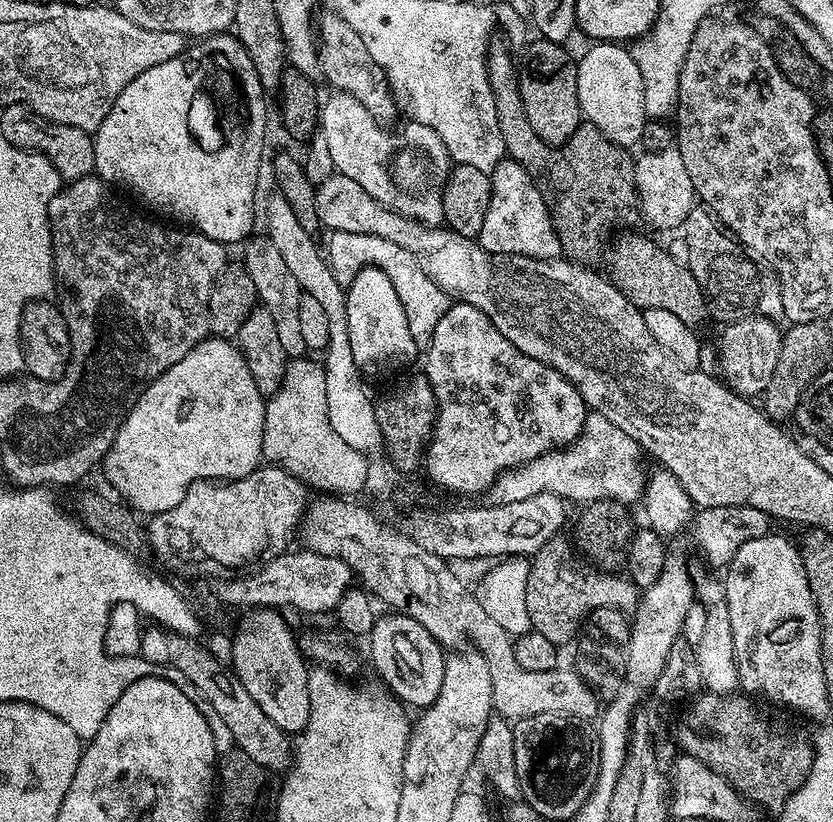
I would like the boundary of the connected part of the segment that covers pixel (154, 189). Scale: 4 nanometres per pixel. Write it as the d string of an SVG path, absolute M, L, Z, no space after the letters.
M217 34L205 36L193 46L185 47L182 54L170 58L170 62L158 62L158 66L150 66L150 70L142 70L134 82L118 94L114 106L110 106L110 114L98 126L94 133L92 145L94 146L95 175L99 176L105 184L117 186L125 184L132 192L137 192L148 204L153 204L160 212L173 216L176 221L184 226L191 226L206 238L214 238L225 246L239 245L247 241L253 235L252 223L256 220L256 196L258 196L259 180L262 177L260 171L260 159L264 156L264 131L268 128L268 104L264 101L266 89L260 85L258 70L254 70L254 62L250 54L242 46L242 42L235 34Z

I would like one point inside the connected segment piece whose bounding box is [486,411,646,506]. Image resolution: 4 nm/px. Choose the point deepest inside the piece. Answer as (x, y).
(603, 463)

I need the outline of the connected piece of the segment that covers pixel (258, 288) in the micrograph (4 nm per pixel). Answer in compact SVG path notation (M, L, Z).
M253 235L243 245L243 248L243 266L254 282L254 290L259 303L266 310L270 310L270 314L274 318L274 327L278 329L278 338L282 342L282 350L286 350L289 358L303 357L306 349L302 342L302 321L298 318L298 302L302 295L298 282L294 280L294 275L290 274L285 259L282 258L281 254L278 254L277 247L268 239L267 235Z

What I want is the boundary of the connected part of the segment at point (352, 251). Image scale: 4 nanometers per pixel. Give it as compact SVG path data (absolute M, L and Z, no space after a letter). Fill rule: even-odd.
M332 232L329 237L326 259L332 267L333 275L340 278L344 276L343 272L352 274L361 266L375 266L378 270L382 270L386 278L394 282L394 290L398 290L398 298L406 310L406 322L410 322L410 330L414 334L417 345L431 344L434 326L438 326L438 318L446 314L450 306L450 297L428 277L426 270L422 270L416 255L386 238L378 238L370 234Z

